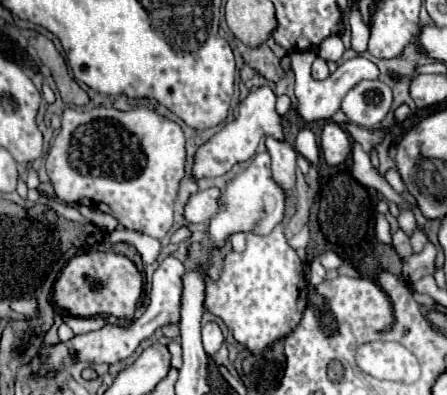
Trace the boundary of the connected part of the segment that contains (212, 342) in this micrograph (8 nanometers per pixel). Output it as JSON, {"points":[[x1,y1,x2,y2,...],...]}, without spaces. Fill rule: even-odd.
{"points":[[208,323,202,327,202,345,204,345,204,351,212,357,216,355,216,351,220,349,224,337,222,337,222,331,216,323]]}

